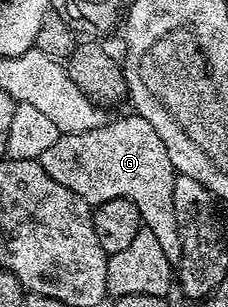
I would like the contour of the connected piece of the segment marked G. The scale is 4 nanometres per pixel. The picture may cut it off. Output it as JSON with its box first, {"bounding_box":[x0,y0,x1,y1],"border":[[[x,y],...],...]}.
{"bounding_box":[38,113,180,264],"border":[[[127,113],[123,119],[111,118],[100,129],[84,133],[59,134],[52,149],[44,149],[38,163],[64,189],[72,189],[84,201],[97,205],[109,199],[127,199],[140,209],[145,230],[159,240],[170,264],[180,257],[180,225],[176,225],[176,205],[172,205],[175,169],[160,141],[160,133],[144,117]]]}

